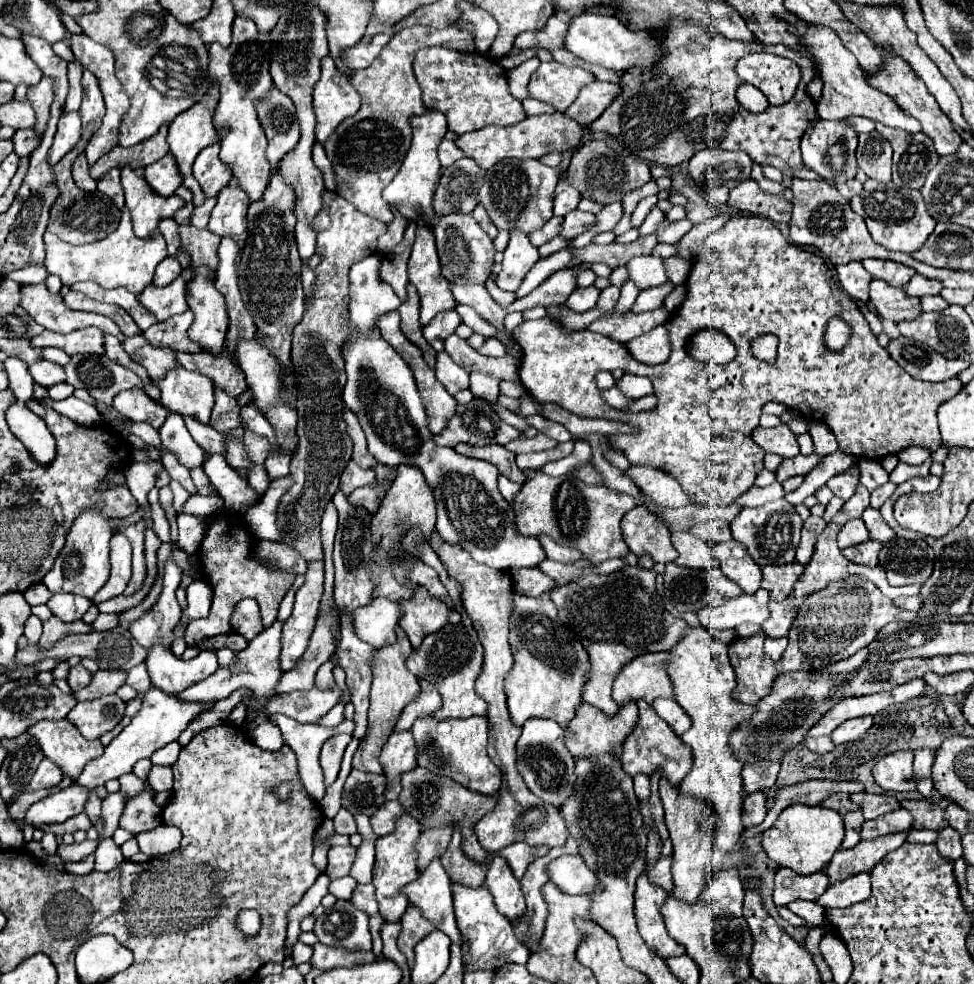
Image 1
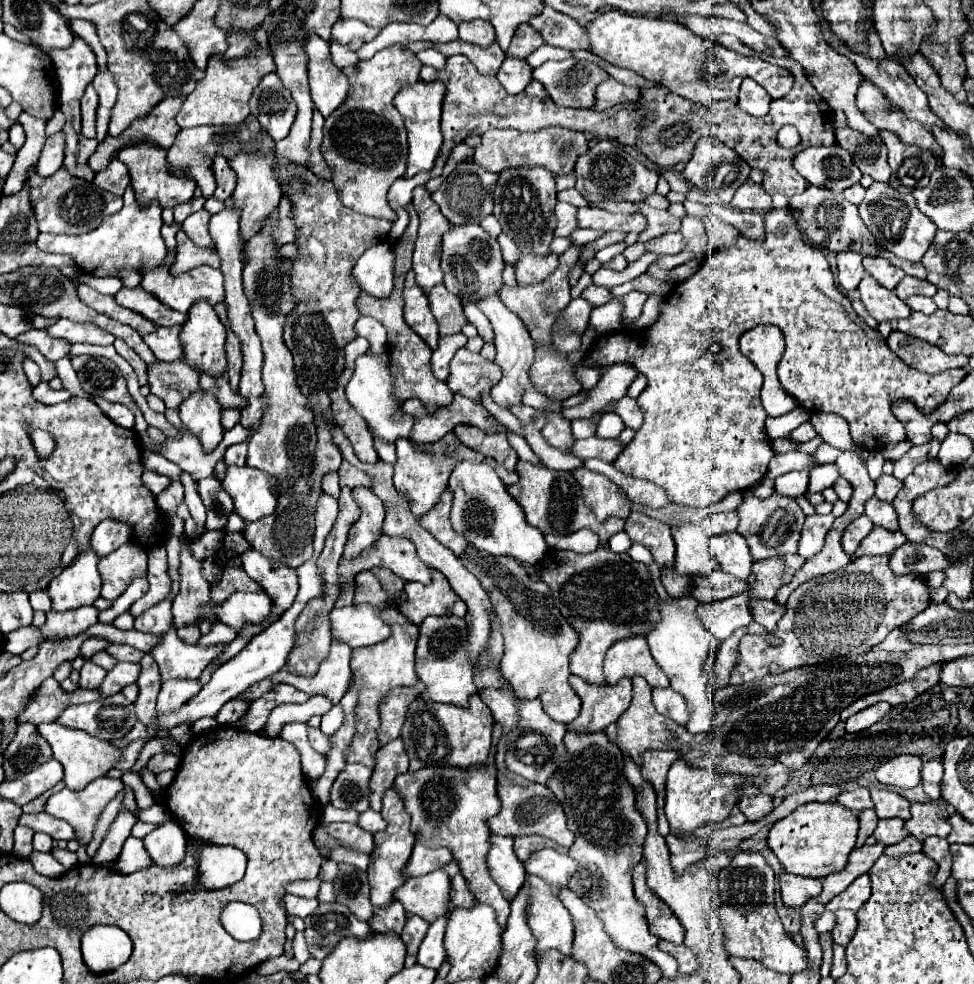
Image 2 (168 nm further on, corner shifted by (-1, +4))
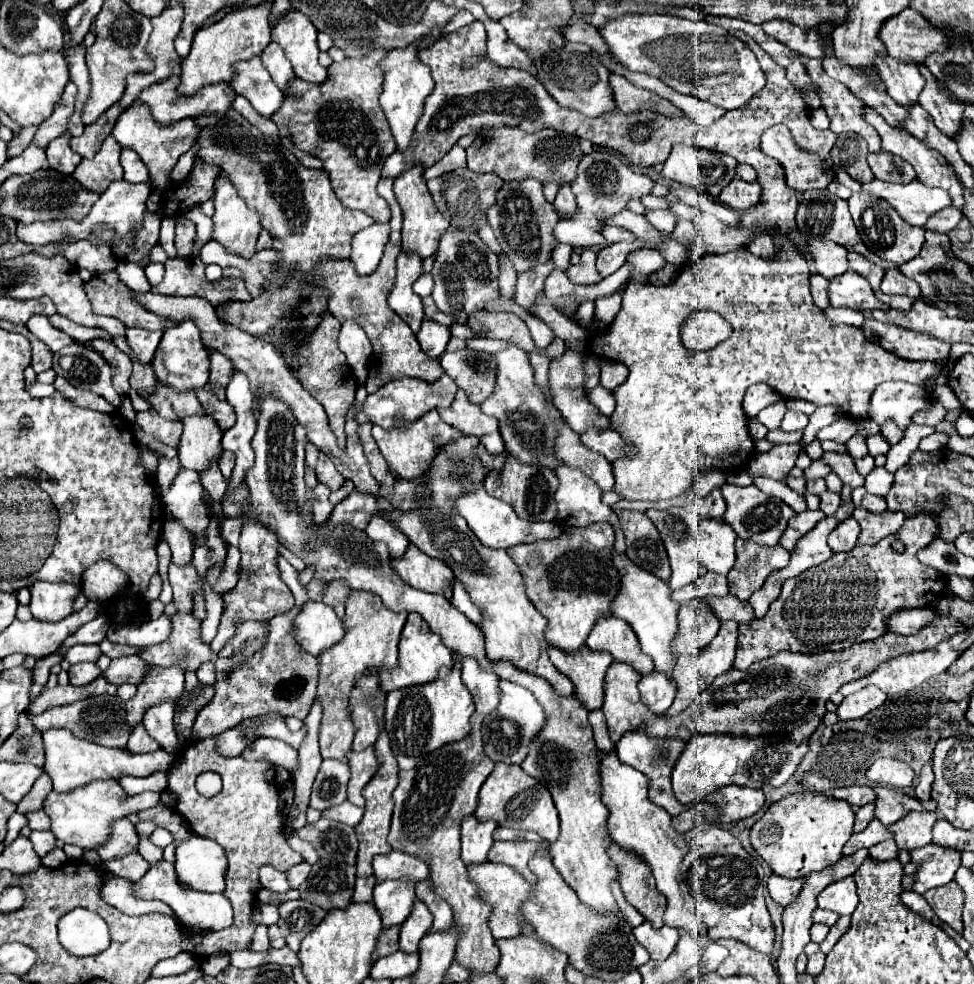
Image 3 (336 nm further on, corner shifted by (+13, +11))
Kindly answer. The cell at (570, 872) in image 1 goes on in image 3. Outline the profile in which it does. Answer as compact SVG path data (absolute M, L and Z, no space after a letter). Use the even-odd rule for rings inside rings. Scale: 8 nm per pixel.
M494 842L488 854L490 862L500 862L506 866L512 866L516 872L520 872L530 884L536 880L536 876L528 868L530 856L538 852L540 844L536 842Z

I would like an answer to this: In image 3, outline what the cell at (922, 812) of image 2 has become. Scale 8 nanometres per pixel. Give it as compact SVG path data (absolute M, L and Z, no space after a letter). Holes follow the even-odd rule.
M910 812L902 822L892 824L890 832L894 834L894 842L900 850L912 852L932 842L932 826L938 820L936 812Z

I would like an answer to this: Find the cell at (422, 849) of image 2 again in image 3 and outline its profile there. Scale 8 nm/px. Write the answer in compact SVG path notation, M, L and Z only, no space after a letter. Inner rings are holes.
M390 852L384 856L374 858L374 874L378 882L384 880L400 880L400 878L412 878L414 884L422 882L428 878L428 866L420 858L414 858L410 854L402 852Z

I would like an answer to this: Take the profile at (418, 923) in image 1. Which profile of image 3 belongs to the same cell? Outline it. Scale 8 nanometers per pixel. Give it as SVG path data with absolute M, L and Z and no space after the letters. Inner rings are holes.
M390 926L390 928L382 930L382 934L378 936L378 946L376 946L374 954L372 954L372 960L394 954L398 950L398 932L400 932L398 926Z

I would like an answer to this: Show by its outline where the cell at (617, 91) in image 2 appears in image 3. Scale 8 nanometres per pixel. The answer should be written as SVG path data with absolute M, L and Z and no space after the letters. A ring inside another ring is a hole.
M610 74L610 86L614 90L614 98L616 98L616 106L620 112L630 114L630 112L642 112L642 110L652 110L652 112L660 112L664 116L676 118L676 116L684 116L682 110L678 110L672 102L642 90L634 84L630 84L624 76L618 74Z

